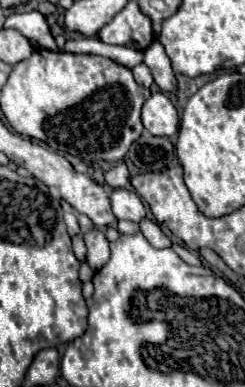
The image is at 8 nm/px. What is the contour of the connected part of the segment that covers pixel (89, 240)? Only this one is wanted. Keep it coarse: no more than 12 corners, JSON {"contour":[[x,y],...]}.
{"contour":[[98,228],[86,232],[86,262],[98,272],[110,260],[110,244]]}

